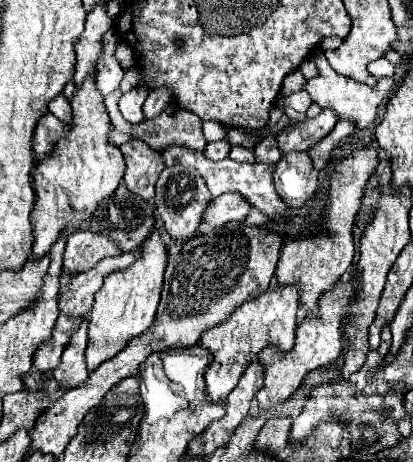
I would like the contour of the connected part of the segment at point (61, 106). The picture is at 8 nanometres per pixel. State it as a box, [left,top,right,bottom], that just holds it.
[49,96,73,124]

